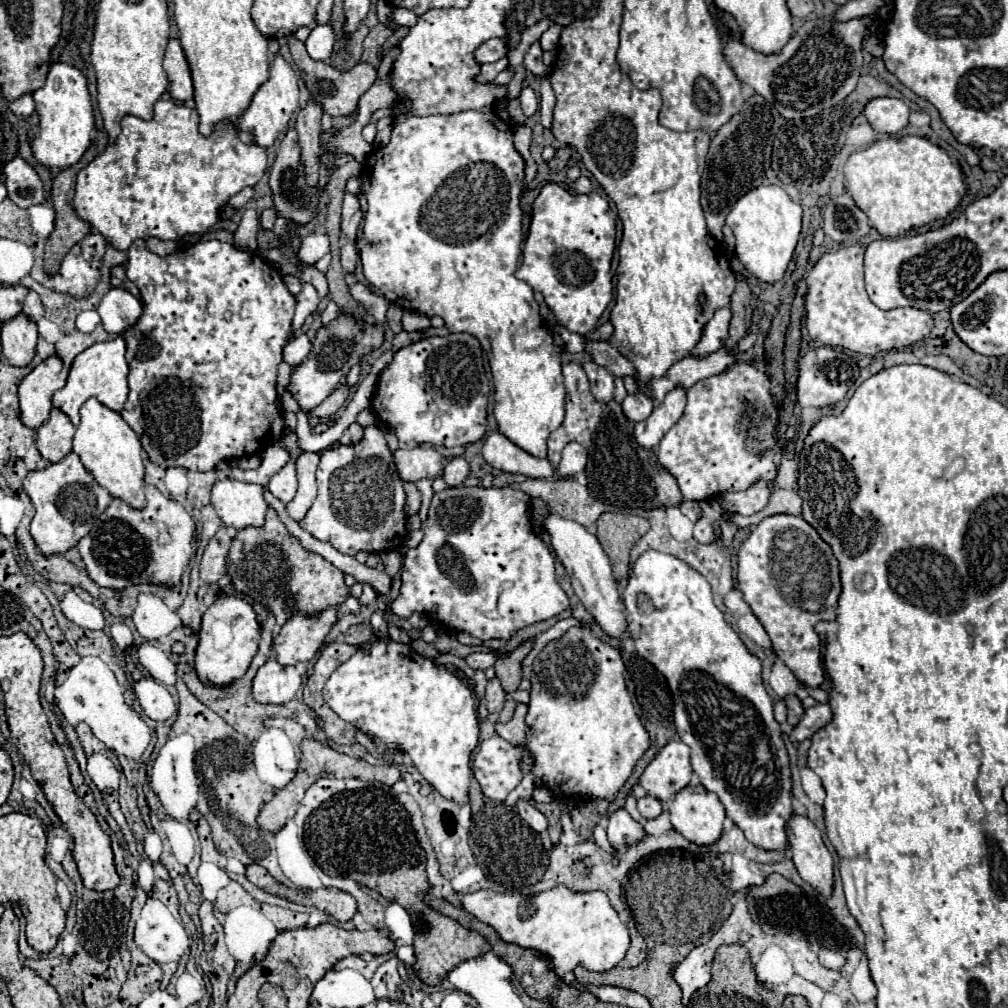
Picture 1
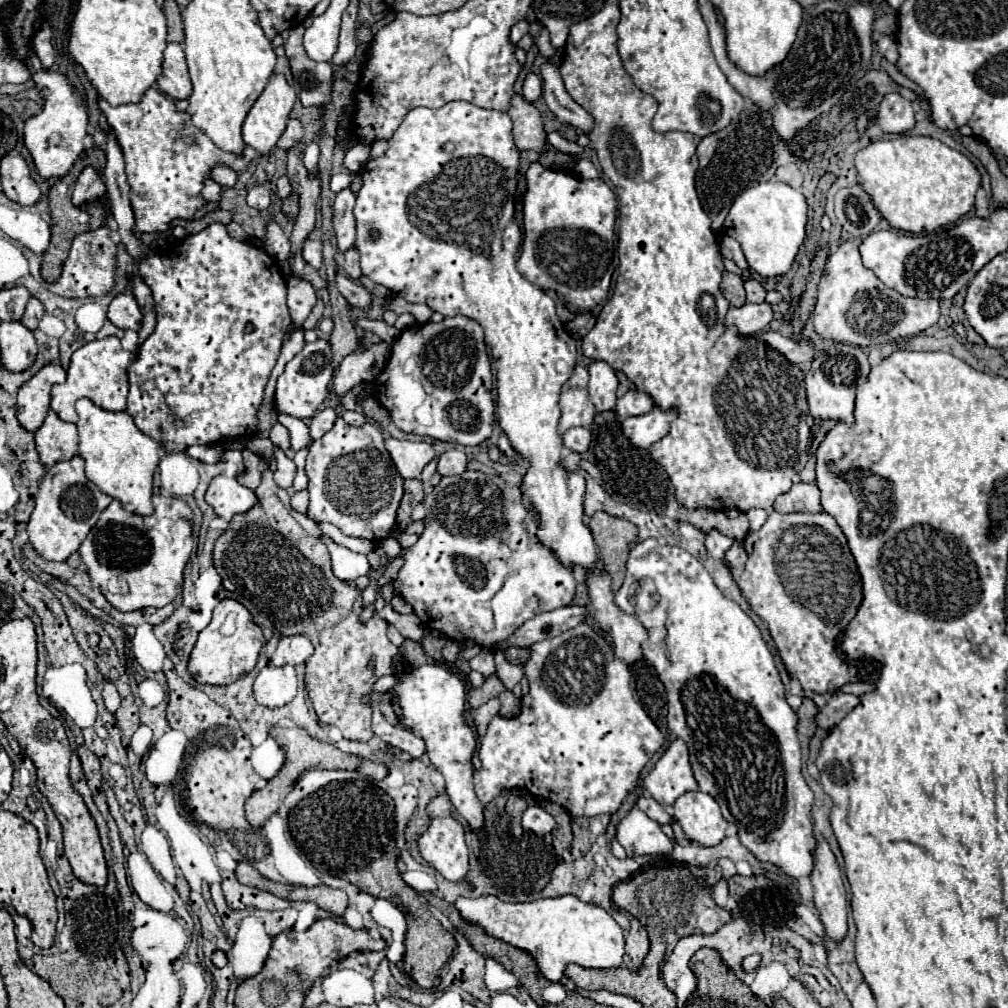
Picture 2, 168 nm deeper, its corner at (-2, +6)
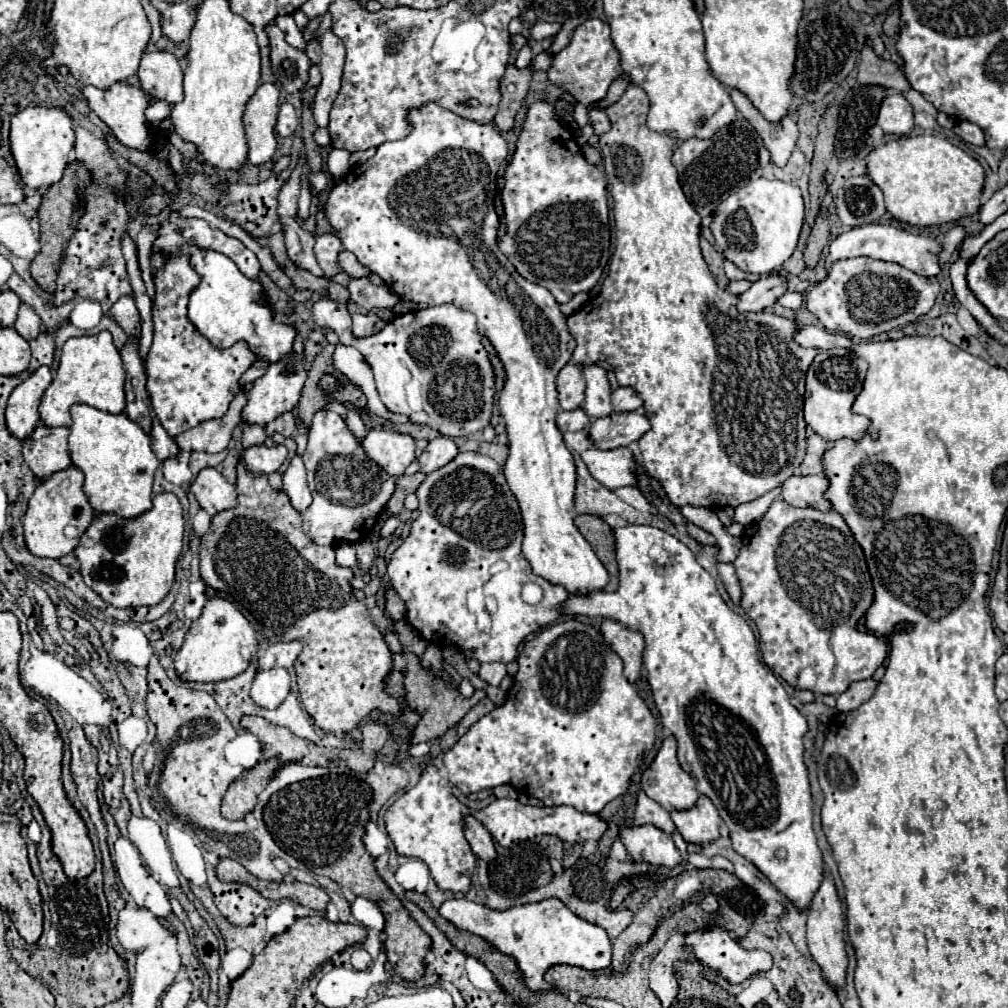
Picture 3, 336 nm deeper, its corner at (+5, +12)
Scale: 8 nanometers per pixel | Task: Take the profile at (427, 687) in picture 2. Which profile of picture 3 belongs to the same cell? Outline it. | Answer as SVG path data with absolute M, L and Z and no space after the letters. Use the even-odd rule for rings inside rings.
M465 816L465 838L471 844L471 850L475 856L483 858L485 862L491 862L495 858L495 844L487 828L475 818L475 816Z

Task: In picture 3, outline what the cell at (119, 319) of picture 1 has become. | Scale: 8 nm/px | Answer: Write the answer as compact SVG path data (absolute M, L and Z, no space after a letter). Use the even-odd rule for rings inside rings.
M121 296L115 304L109 308L109 316L129 334L129 336L139 336L141 324L139 324L139 310L135 306L133 296Z

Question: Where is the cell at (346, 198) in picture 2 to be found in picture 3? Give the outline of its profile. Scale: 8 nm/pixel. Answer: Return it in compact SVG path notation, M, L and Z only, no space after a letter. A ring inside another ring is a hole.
M329 232L325 236L317 236L315 244L315 256L325 272L325 278L335 274L337 268L337 254L341 252L341 240L337 232Z

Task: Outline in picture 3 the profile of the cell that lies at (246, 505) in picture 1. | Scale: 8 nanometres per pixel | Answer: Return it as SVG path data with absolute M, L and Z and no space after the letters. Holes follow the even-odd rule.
M203 468L191 484L191 492L201 508L207 510L211 516L237 506L235 484L229 484L215 468Z

